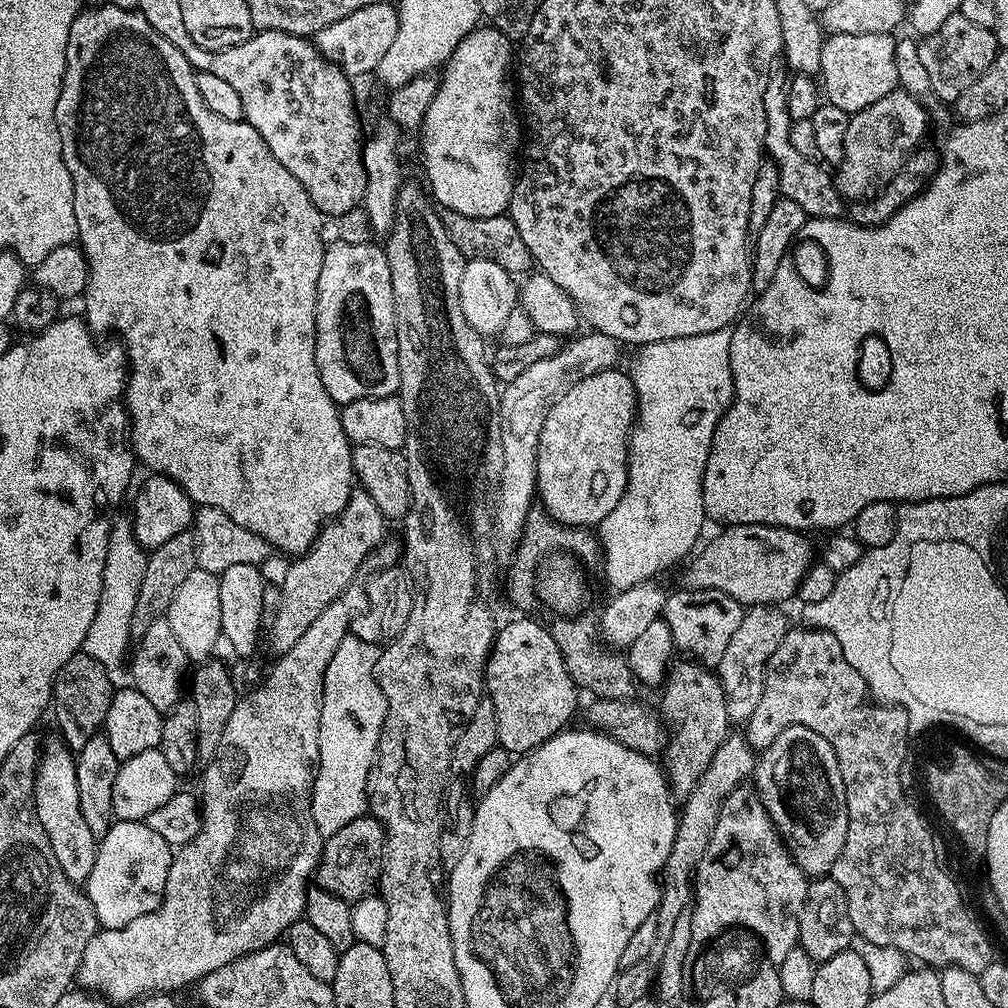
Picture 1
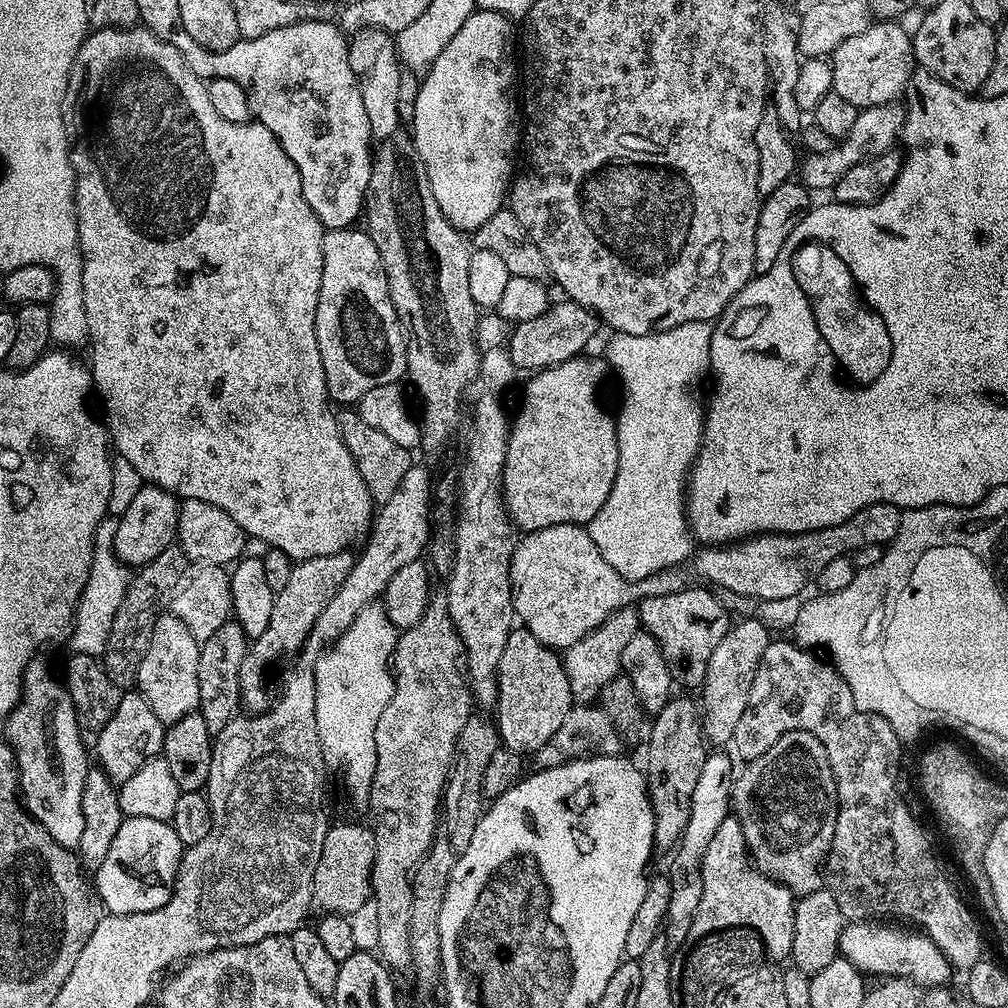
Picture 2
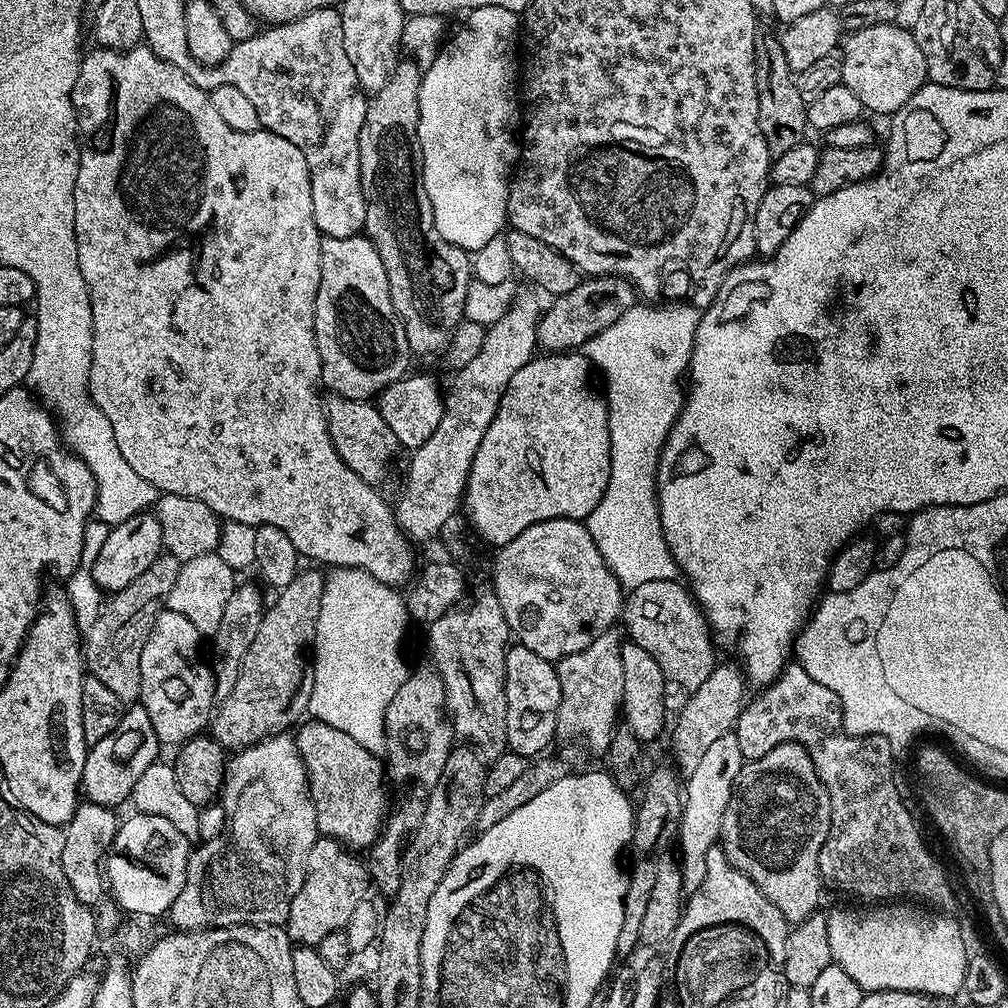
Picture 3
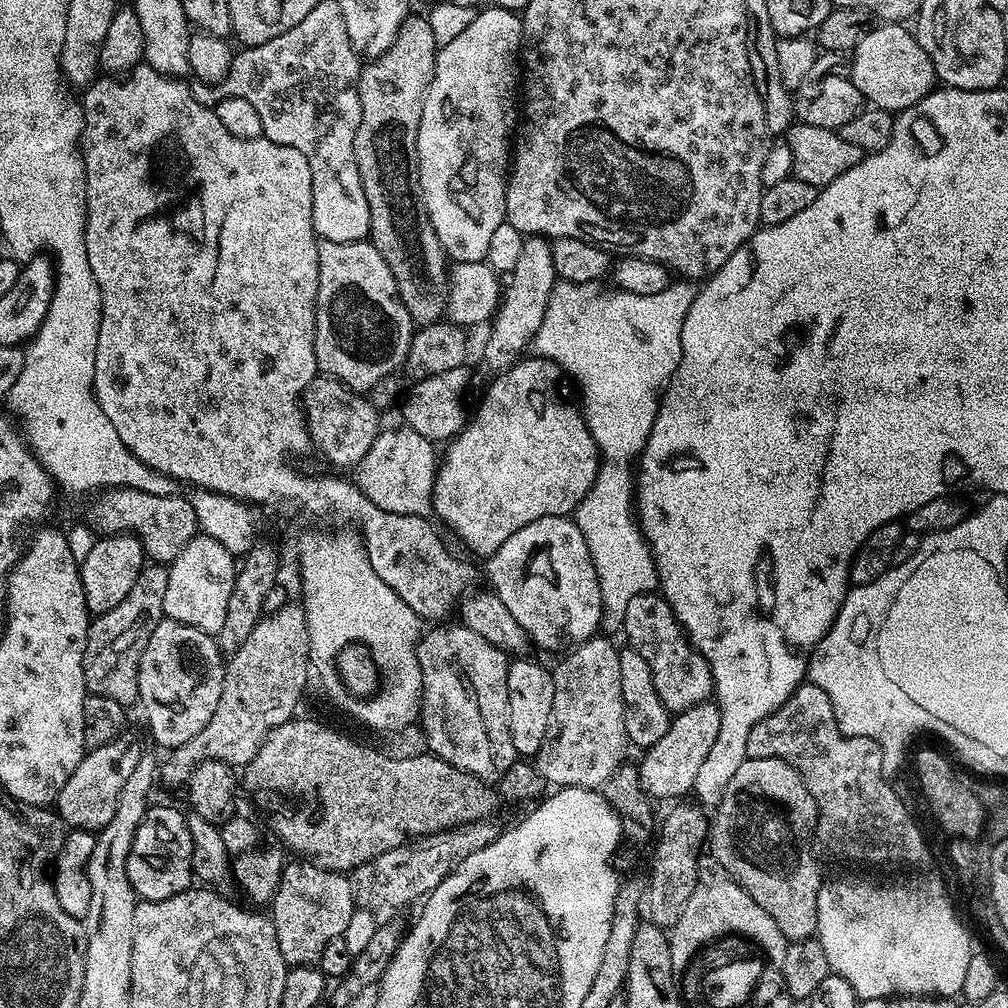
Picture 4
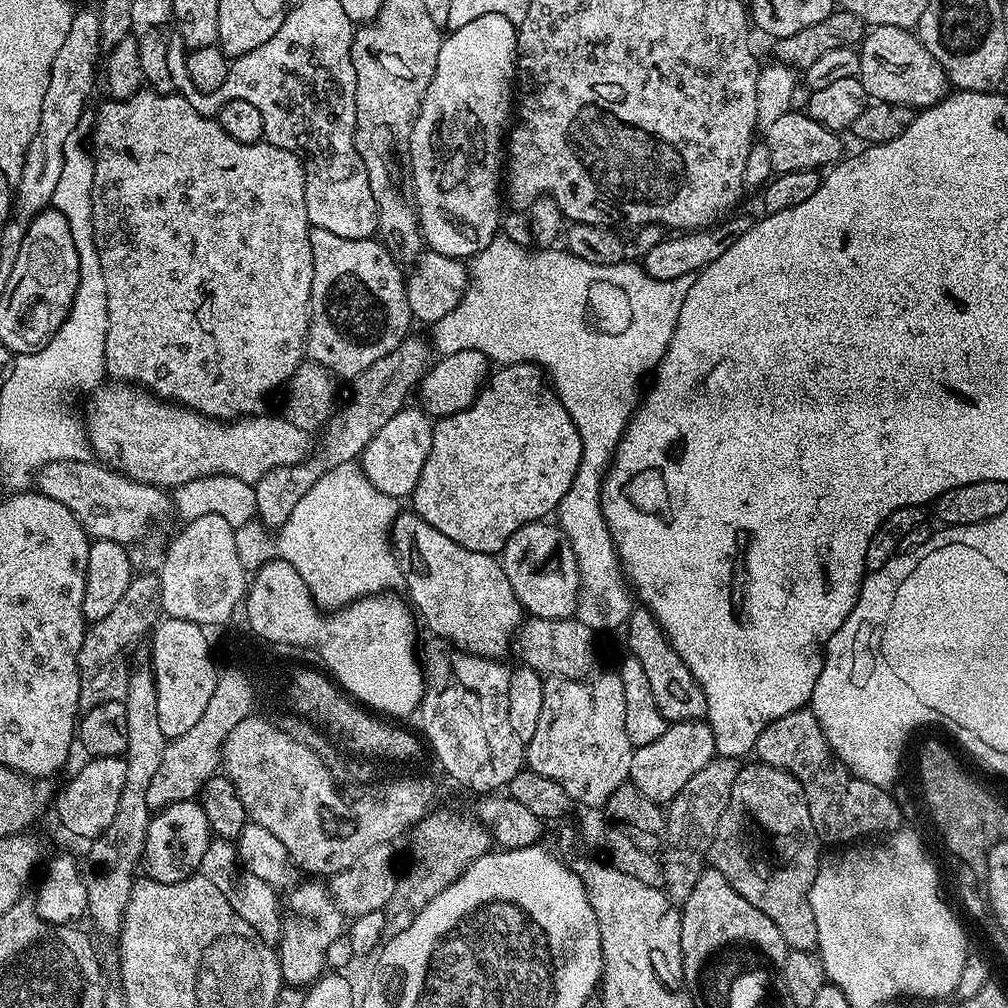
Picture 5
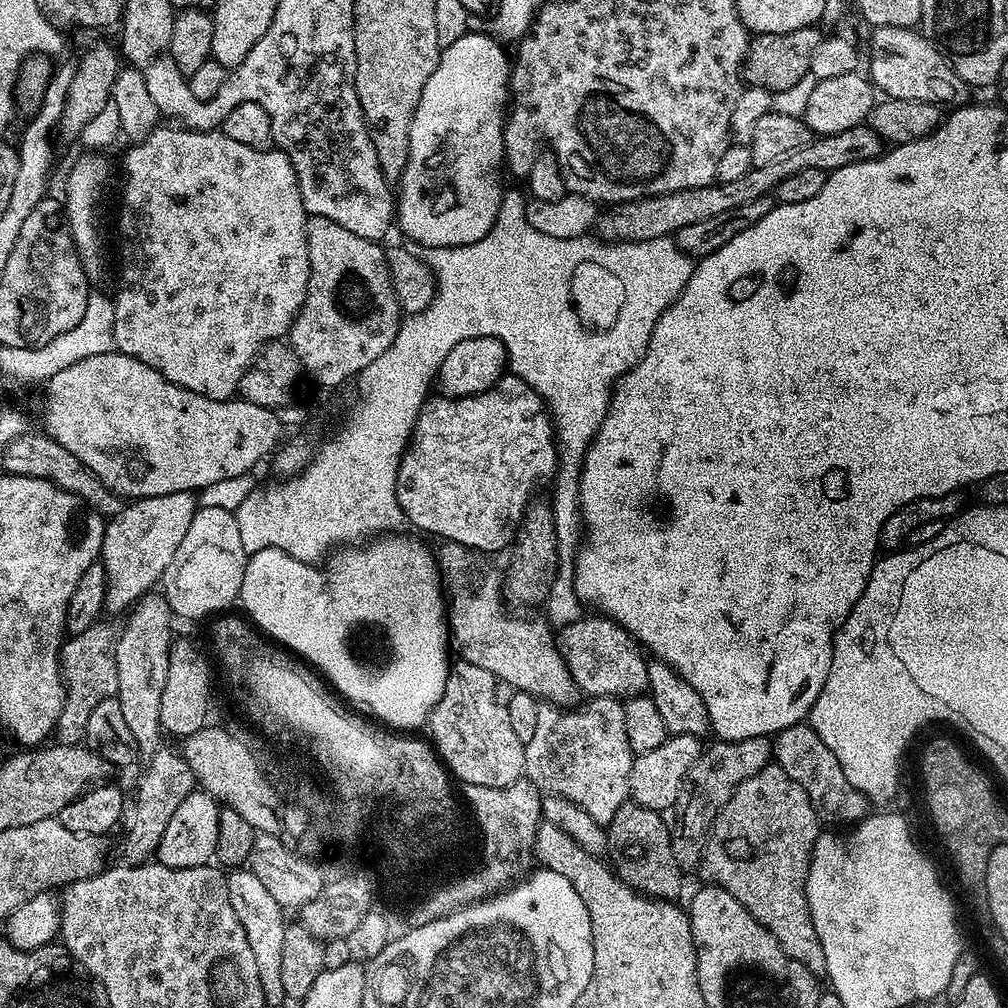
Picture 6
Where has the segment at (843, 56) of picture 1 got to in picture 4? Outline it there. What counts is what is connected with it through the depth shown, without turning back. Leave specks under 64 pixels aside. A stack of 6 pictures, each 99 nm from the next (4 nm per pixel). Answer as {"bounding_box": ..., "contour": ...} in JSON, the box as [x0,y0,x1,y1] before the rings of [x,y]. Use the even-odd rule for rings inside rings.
{"bounding_box":[850,22,938,114],"contour":[[[900,22],[873,26],[850,56],[850,78],[865,101],[893,114],[908,111],[910,106],[929,96],[938,84],[934,62],[930,62],[915,35],[904,28],[907,27]]]}

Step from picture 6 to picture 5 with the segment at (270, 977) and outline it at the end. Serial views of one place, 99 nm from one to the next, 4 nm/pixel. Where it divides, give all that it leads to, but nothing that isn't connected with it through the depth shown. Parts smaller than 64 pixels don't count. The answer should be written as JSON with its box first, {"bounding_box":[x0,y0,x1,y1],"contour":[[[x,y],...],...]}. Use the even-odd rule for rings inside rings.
{"bounding_box":[198,838,282,945],"contour":[[[219,838],[209,839],[206,846],[206,854],[202,854],[202,862],[198,869],[199,875],[210,878],[230,906],[234,906],[234,914],[246,922],[265,942],[275,945],[280,939],[280,913],[282,911],[282,900],[275,888],[271,888],[261,878],[243,868],[236,853],[236,845],[231,840]]]}

